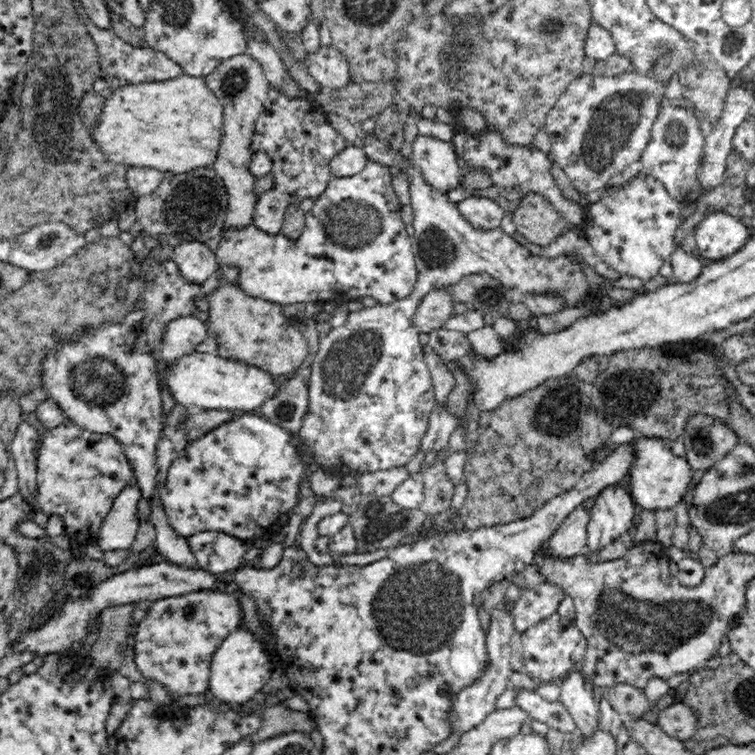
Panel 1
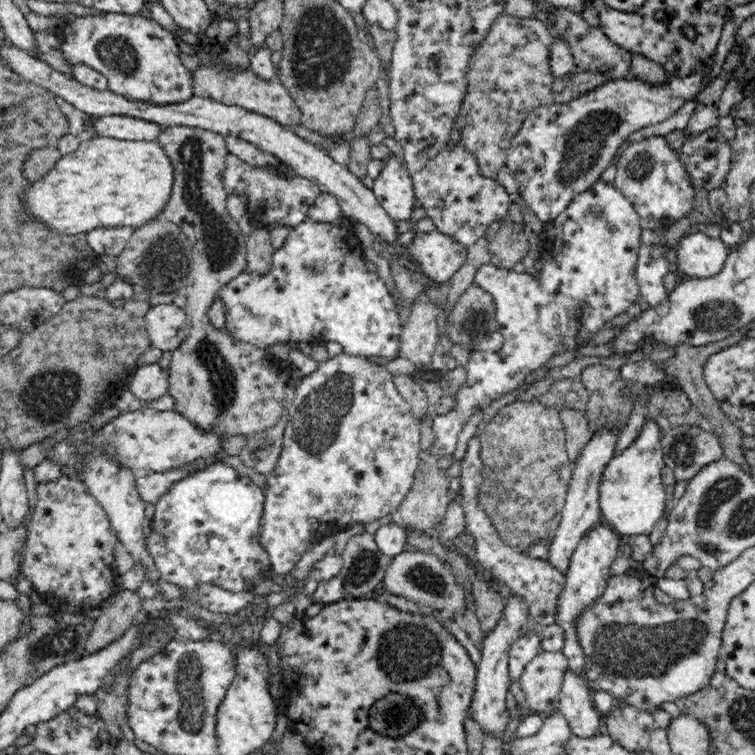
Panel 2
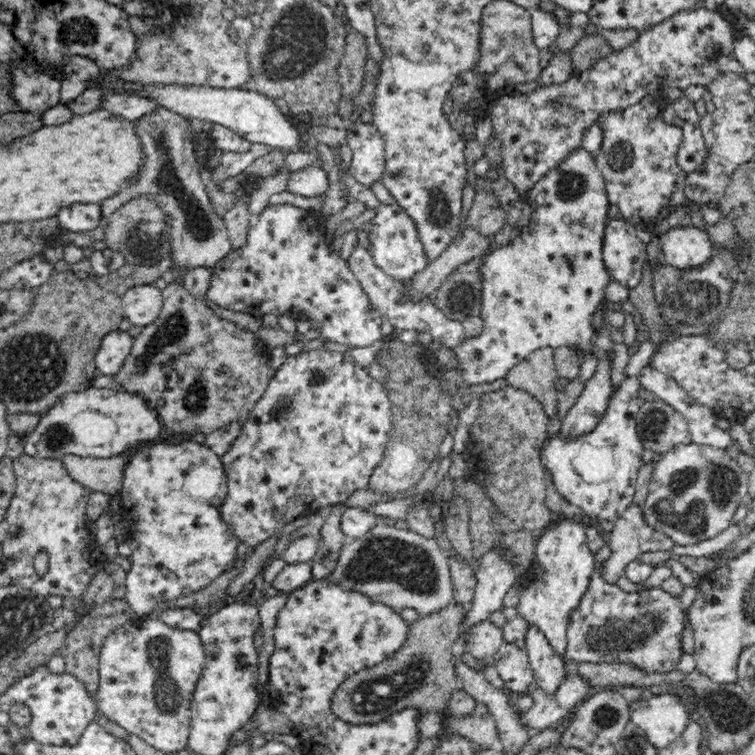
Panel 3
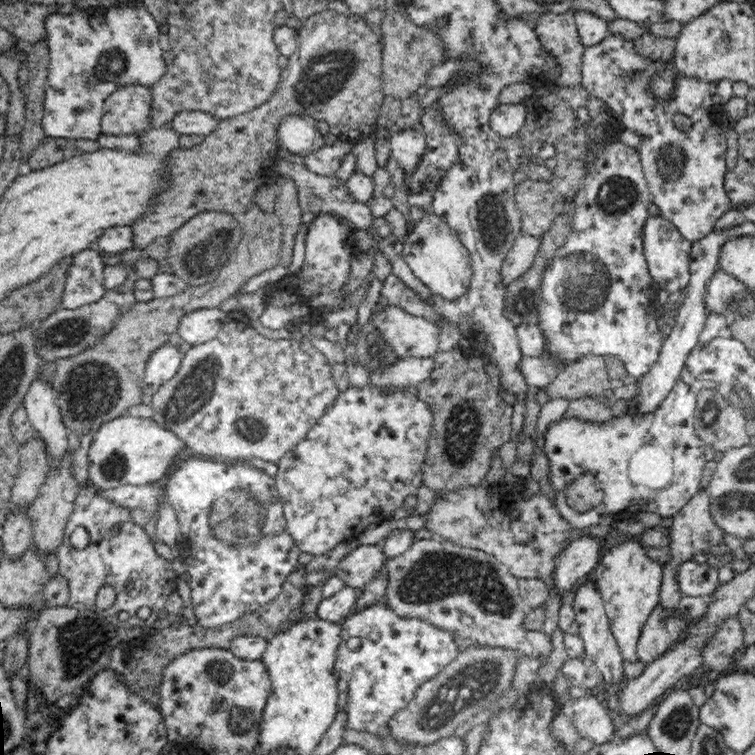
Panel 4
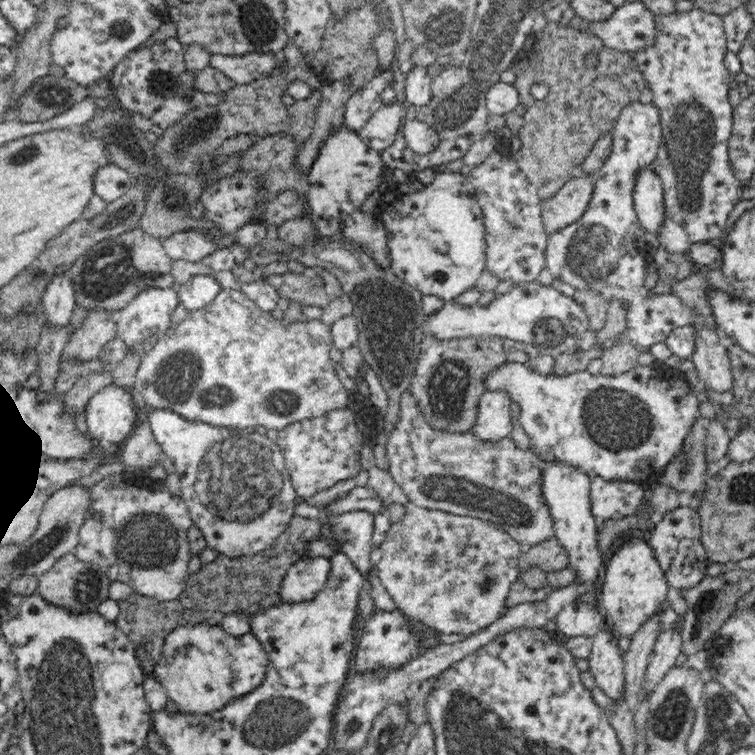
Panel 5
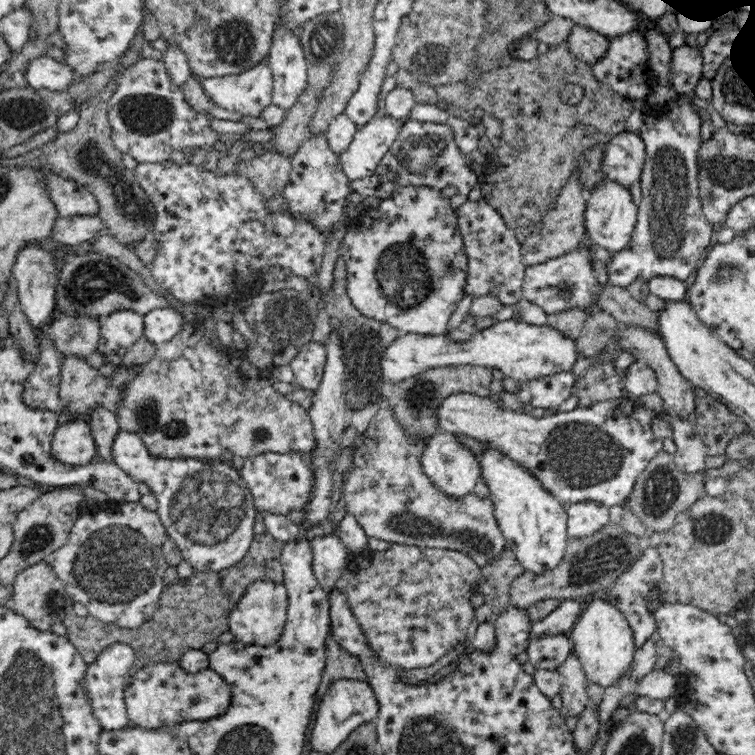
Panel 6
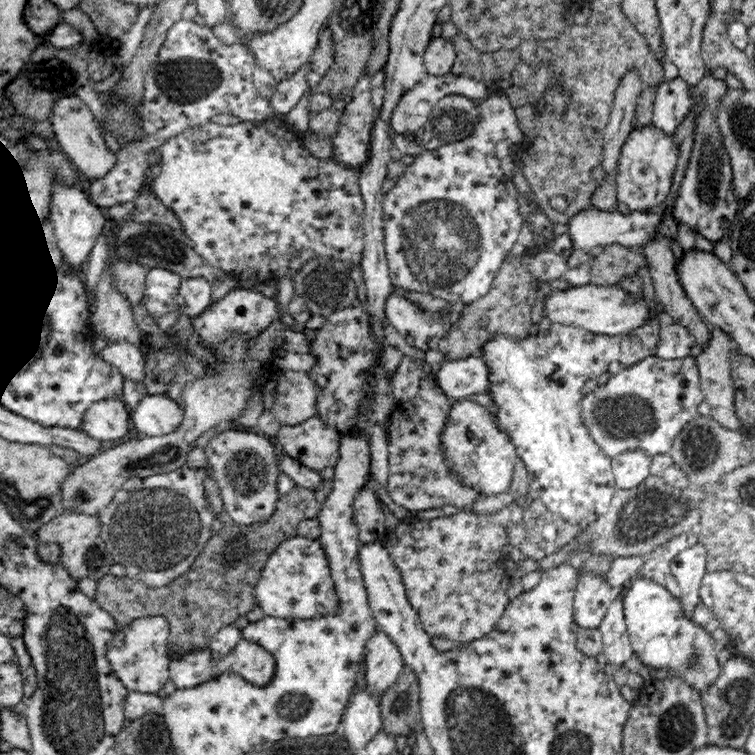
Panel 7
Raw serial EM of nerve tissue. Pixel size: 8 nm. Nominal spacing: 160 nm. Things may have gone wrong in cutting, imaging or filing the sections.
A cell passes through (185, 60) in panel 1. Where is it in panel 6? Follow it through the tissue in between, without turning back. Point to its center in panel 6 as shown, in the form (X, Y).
(102, 10)

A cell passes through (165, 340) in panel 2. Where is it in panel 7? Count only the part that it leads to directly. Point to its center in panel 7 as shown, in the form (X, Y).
(194, 296)

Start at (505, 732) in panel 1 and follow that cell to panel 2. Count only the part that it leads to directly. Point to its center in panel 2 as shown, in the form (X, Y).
(548, 745)

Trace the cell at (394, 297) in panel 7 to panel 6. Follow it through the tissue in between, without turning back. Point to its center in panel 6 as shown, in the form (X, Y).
(524, 351)

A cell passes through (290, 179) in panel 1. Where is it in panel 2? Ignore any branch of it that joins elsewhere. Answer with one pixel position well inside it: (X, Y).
(273, 200)

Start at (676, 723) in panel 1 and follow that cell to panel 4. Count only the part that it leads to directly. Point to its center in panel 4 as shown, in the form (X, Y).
(737, 709)

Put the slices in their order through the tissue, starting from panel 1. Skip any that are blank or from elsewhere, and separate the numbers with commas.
1, 2, 3, 4, 5, 6, 7

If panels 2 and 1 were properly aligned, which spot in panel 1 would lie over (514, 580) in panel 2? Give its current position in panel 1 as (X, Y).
(522, 548)

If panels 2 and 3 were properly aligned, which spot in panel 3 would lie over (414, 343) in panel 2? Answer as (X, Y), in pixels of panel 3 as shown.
(390, 324)

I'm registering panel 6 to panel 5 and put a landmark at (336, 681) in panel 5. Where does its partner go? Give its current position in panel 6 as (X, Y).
(299, 711)

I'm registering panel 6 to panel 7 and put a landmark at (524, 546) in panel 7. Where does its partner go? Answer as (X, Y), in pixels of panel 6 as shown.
(484, 583)

